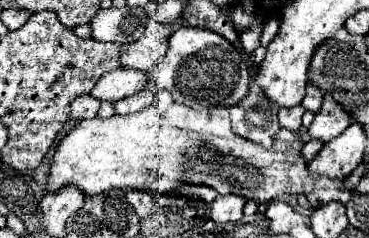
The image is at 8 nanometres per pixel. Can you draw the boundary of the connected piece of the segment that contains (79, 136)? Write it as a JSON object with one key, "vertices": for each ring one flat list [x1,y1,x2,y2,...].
{"vertices":[[174,102,164,114,156,114,156,108,150,105,146,110,130,116,116,114,108,120,92,118,92,120,78,122,78,126,68,132,68,136,62,140,62,144,54,154,48,192,56,192,60,190,60,186,66,184,76,184,86,196,102,194,110,188,148,190,152,194,166,194,178,184,204,184,214,188,218,194,236,194,246,200,258,200,262,204,278,200,284,194,290,196,304,194,314,208,328,204,332,200,340,204,348,204,348,194,352,188,344,188,344,180,332,180,330,186,330,180,328,184,324,184,324,180,310,176,306,168,306,160,300,154,302,146,304,142,300,140,300,134,284,128,280,128,274,134,272,148,264,148,262,144,250,142,232,132,228,120,228,108,222,106,212,110,192,110,188,106]]}

